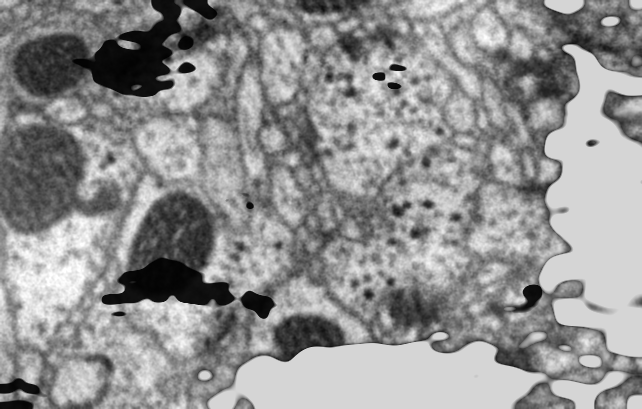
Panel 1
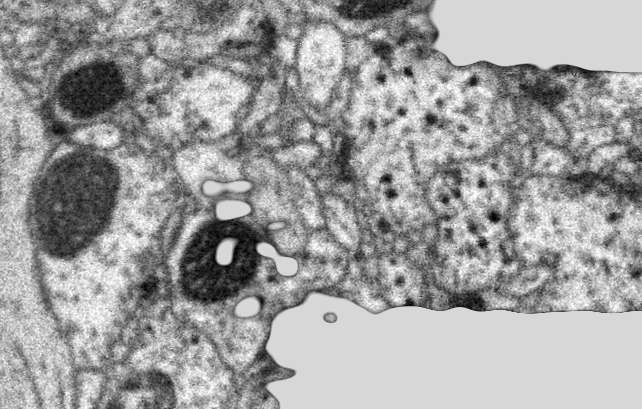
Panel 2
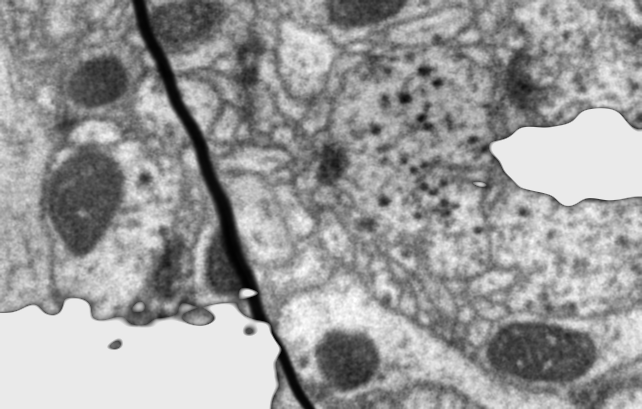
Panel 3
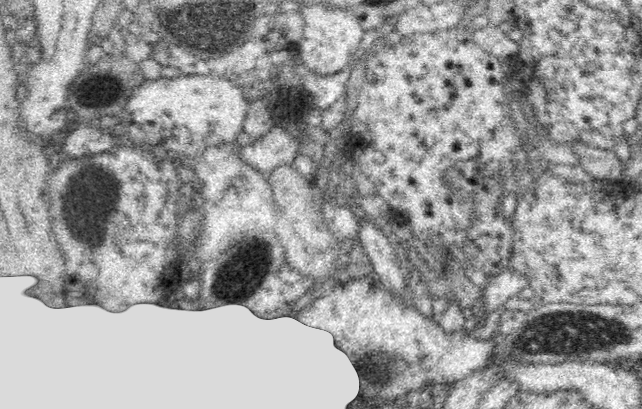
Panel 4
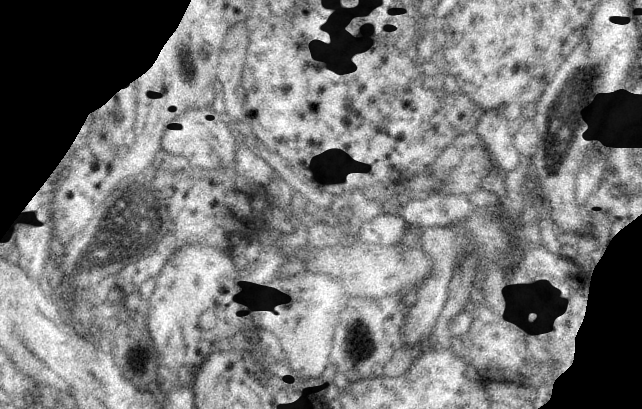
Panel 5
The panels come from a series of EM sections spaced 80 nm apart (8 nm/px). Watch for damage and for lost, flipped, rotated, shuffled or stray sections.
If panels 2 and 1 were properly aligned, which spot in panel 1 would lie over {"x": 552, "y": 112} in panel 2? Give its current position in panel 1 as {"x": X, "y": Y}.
{"x": 506, "y": 113}

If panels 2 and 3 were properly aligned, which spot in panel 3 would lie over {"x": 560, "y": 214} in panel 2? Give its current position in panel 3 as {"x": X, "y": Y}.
{"x": 544, "y": 217}

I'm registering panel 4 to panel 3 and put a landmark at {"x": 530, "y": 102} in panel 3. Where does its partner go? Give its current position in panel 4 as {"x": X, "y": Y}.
{"x": 545, "y": 97}

